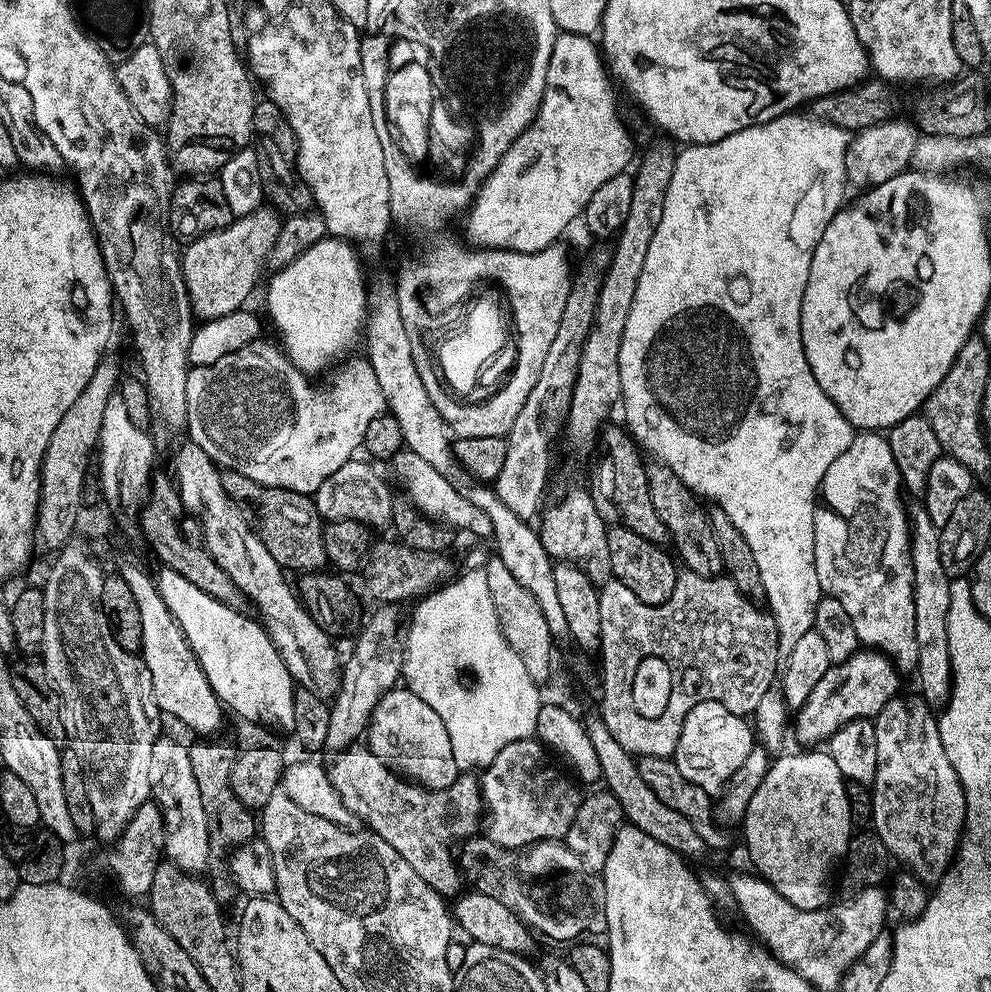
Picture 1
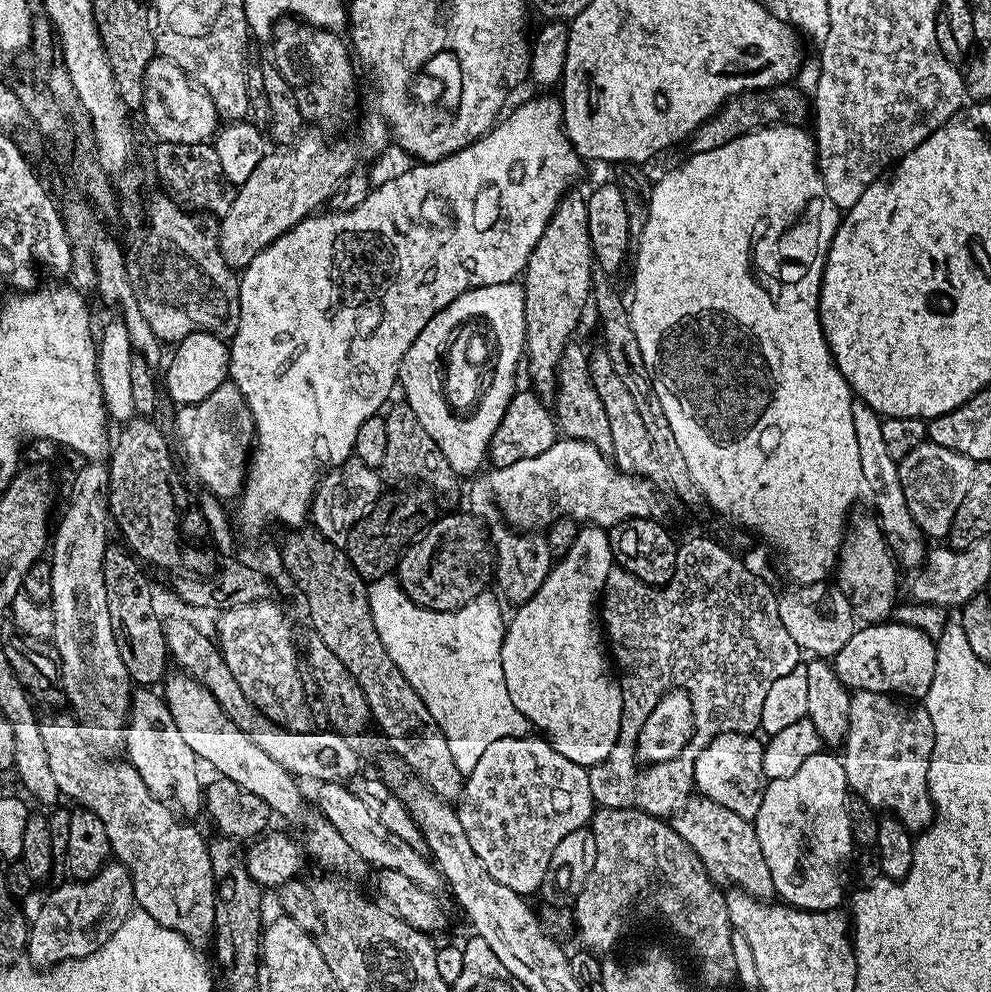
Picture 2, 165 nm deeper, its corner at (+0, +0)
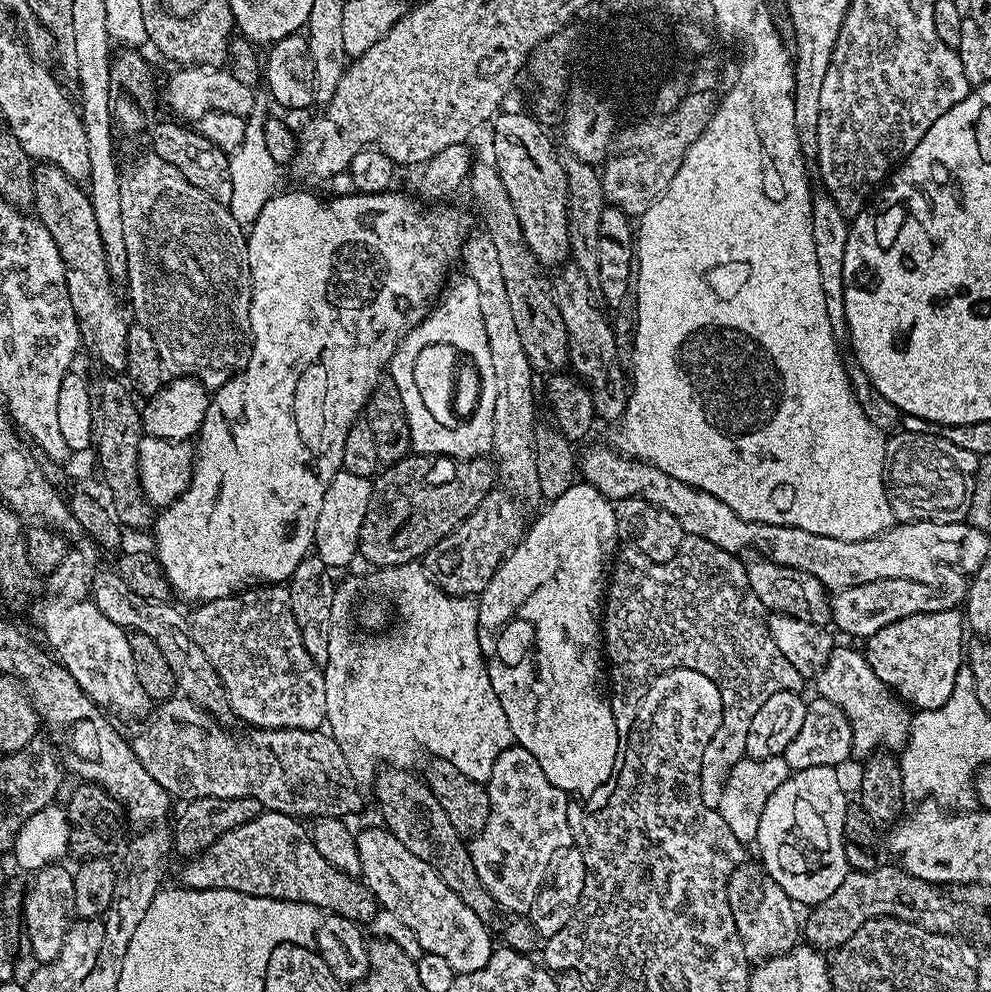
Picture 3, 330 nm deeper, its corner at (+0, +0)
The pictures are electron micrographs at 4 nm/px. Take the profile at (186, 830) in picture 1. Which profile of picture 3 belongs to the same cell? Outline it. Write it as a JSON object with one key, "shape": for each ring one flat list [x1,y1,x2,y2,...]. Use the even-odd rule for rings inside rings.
{"shape":[[48,598,40,612,40,624,48,639,47,647,56,648,52,649,56,659,66,670,70,670,74,682,82,686,82,690,95,704,120,716,144,718,149,715,148,695,134,674,134,654,130,654,129,633,110,622,110,618,106,618,106,614,102,614,102,610,98,610,91,599,70,602]]}

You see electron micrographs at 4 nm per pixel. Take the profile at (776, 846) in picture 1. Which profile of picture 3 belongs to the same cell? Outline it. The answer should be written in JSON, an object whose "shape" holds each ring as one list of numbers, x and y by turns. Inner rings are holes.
{"shape":[[810,766,810,770,792,772,788,780,770,794,770,802,766,802,766,810,762,810,762,822,758,822,754,844,760,847,759,863,770,879,778,882,778,886,782,886,790,899,800,906,823,902,838,889,850,871,844,849,844,819,850,800,844,797,838,773,830,766]]}

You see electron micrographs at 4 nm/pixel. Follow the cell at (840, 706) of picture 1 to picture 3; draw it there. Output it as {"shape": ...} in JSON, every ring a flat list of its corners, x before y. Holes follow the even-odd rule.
{"shape":[[955,608,938,610,930,614,914,614,910,618,902,618,875,634,867,637,868,648,863,649,865,658,870,662,870,670,882,678,884,685,905,704,916,710,938,710,946,706,946,698,954,694,956,678,966,660,966,616]]}

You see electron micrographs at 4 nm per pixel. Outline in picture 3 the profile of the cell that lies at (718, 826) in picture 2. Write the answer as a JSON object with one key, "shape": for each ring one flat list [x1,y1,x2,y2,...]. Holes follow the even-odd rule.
{"shape":[[755,867,737,871,728,881,728,901,746,950,746,958,749,962,763,962,797,947,802,936,802,924,799,919,796,921,798,908,786,890,770,879,763,867]]}

